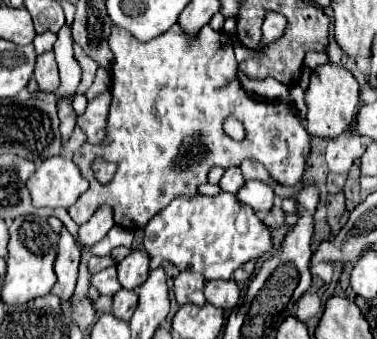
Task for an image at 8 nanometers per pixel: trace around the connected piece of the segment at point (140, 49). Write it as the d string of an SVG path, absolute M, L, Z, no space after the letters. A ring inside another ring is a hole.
M112 25L108 43L114 53L114 63L110 69L112 103L106 119L106 141L102 145L84 143L74 153L74 163L80 167L82 175L90 183L88 191L82 193L78 201L68 209L68 215L78 225L86 223L92 217L94 209L106 203L114 209L116 225L126 229L142 229L158 211L162 211L162 207L166 207L166 203L170 203L170 199L174 199L174 195L194 195L196 187L208 181L206 175L210 167L218 165L222 169L228 169L238 165L240 159L246 157L258 159L268 169L270 177L280 185L298 185L302 181L304 163L310 153L308 133L304 131L298 115L292 111L288 103L268 105L266 101L256 101L254 97L246 95L246 91L236 79L238 63L234 59L228 35L204 25L198 31L196 39L188 39L180 25L174 25L170 27L170 31L166 31L166 35L142 43L134 35L130 35L130 31ZM228 115L234 115L238 121L244 123L248 131L244 141L234 141L224 133L222 123ZM96 155L118 165L118 171L110 185L98 185L92 173L92 161Z

